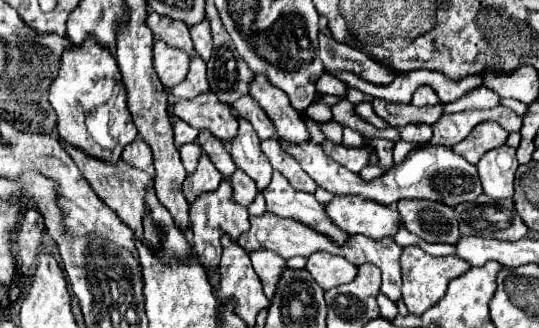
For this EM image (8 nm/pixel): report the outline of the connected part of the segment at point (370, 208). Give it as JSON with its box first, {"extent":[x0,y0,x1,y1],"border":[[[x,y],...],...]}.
{"extent":[325,195,401,239],"border":[[[337,195],[325,209],[335,225],[349,235],[367,235],[371,239],[393,237],[395,225],[401,223],[397,209],[355,195]]]}

